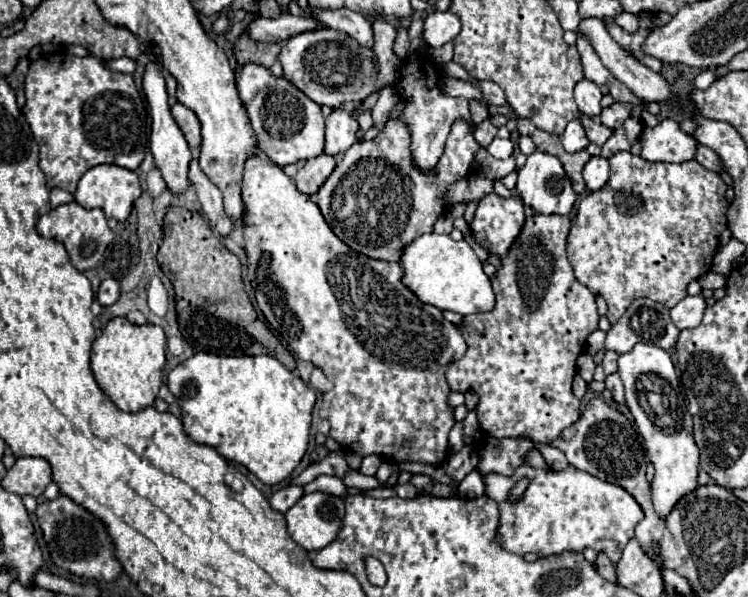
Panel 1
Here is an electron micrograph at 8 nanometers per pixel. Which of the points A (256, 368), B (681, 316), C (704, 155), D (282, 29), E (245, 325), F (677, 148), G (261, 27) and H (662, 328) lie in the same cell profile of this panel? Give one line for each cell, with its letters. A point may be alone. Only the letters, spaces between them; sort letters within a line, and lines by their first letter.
A
B
C
D G
E
F
H

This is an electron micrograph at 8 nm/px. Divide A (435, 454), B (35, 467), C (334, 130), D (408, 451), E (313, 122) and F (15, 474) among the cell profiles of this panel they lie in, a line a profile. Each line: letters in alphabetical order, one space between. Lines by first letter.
A D
B F
C
E

